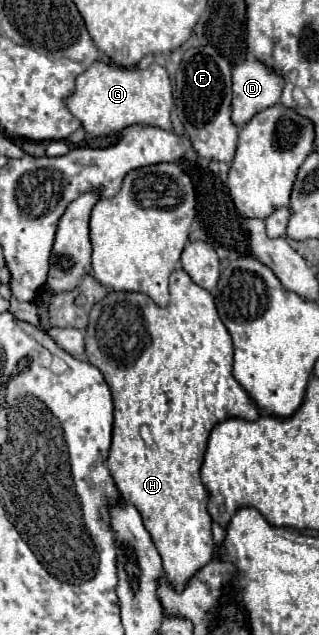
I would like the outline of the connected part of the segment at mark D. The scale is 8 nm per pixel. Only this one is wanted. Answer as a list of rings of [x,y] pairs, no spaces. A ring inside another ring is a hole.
[[[248,59],[232,69],[232,123],[246,125],[256,113],[280,101],[282,77],[274,77],[266,65]]]

